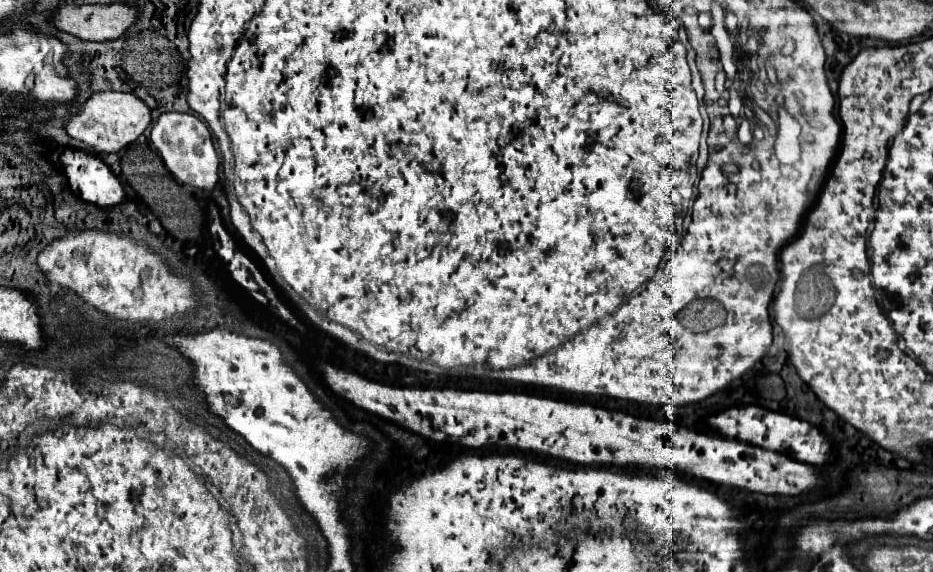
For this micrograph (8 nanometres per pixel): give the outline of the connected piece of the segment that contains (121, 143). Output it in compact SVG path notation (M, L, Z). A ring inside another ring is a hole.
M96 92L84 104L84 108L70 118L70 122L66 124L66 132L74 140L88 144L96 152L110 154L110 152L120 152L132 142L136 142L138 136L142 136L144 130L150 126L150 122L152 122L150 108L138 96L124 92Z

